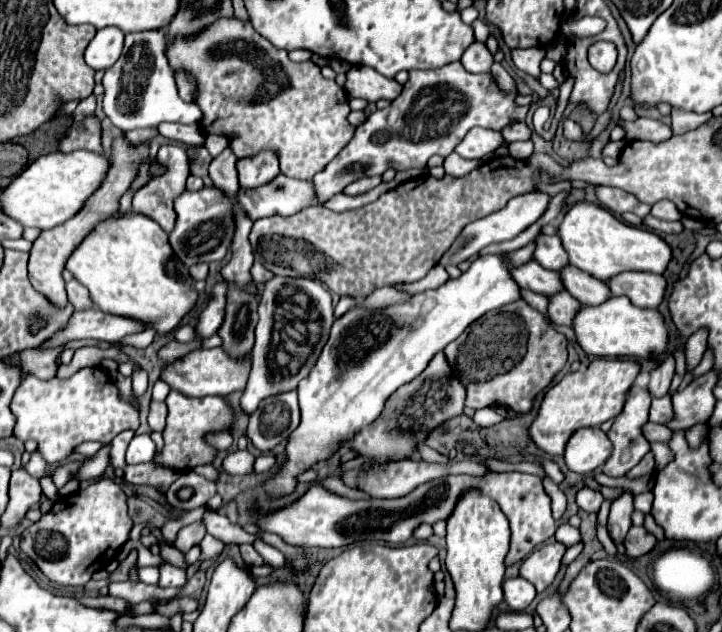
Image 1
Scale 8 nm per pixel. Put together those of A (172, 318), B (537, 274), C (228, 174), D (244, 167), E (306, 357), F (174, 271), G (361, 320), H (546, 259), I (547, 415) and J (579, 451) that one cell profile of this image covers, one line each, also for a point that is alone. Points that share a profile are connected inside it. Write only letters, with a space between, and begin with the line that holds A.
A F
B
C
D
E
G
H
I
J

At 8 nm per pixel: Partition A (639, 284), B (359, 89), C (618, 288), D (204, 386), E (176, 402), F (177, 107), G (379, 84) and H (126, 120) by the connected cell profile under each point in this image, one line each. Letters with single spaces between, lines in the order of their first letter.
A C
B G
D
E
F H

